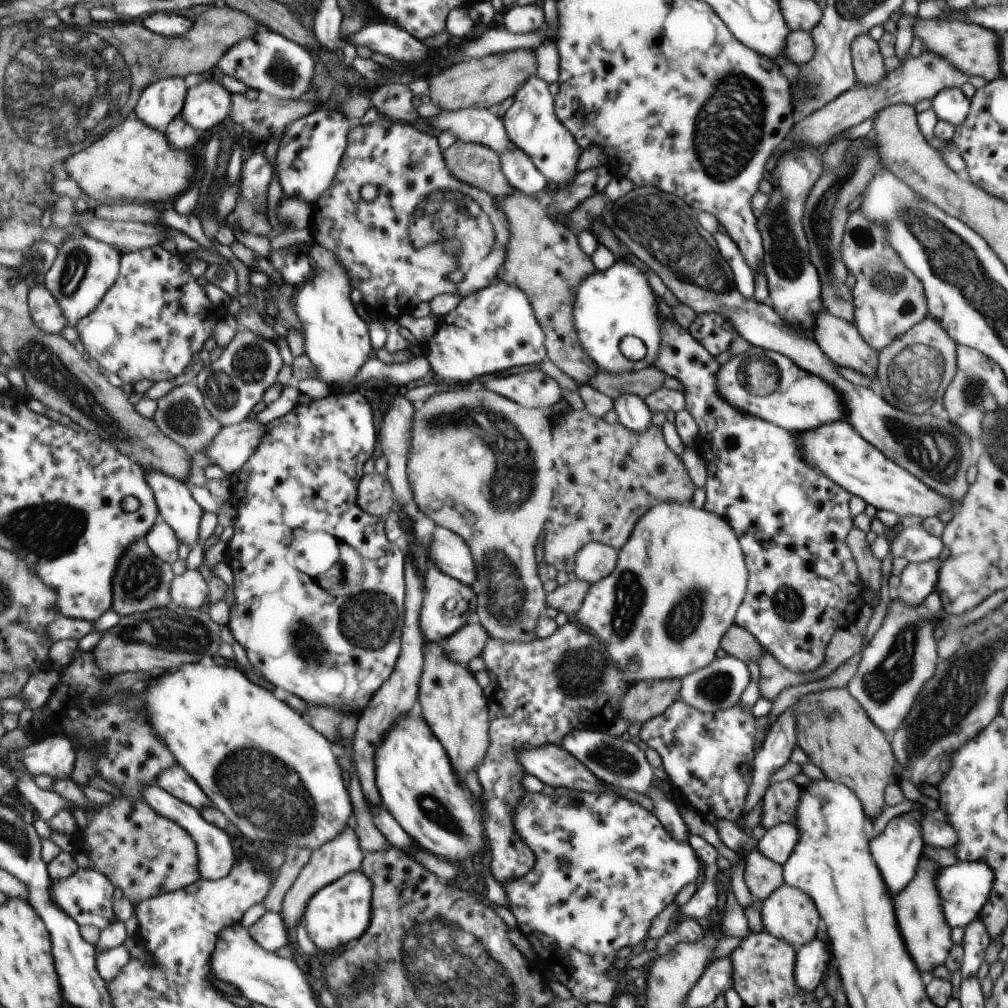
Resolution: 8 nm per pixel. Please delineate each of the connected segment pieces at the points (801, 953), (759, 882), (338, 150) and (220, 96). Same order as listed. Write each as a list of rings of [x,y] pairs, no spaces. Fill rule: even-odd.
[[[815,938],[796,950],[796,968],[794,976],[797,988],[802,993],[812,993],[822,982],[827,970],[830,947],[826,948],[823,941]]]
[[[756,850],[747,854],[744,870],[746,887],[758,901],[766,900],[774,890],[784,884],[781,866]]]
[[[322,108],[294,122],[276,136],[270,145],[276,149],[278,177],[284,193],[317,204],[335,184],[347,148],[347,135],[352,124],[344,112]]]
[[[208,79],[189,90],[183,118],[198,131],[212,131],[233,113],[233,94],[218,79]]]

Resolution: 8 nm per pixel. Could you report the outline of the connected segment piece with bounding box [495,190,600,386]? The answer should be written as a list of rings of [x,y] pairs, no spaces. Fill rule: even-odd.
[[[512,190],[510,195],[495,201],[497,201],[497,207],[504,212],[510,230],[506,259],[500,266],[497,278],[508,285],[520,288],[529,297],[537,320],[544,327],[545,348],[548,350],[550,361],[563,373],[574,379],[579,386],[589,385],[589,381],[594,379],[600,370],[590,360],[589,354],[585,352],[580,342],[580,336],[574,326],[573,312],[577,289],[580,287],[581,281],[596,271],[590,256],[580,249],[576,234],[564,223],[550,217],[548,205],[542,205],[533,196]]]

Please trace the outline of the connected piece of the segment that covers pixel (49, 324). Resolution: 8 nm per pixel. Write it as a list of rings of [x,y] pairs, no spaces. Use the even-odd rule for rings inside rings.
[[[44,282],[31,290],[29,299],[33,320],[37,326],[46,333],[64,333],[69,324],[69,318],[65,316],[61,302],[46,288]]]

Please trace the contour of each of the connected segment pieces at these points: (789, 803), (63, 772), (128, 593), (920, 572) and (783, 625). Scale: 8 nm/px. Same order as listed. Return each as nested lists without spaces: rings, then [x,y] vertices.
[[[791,781],[772,782],[761,801],[761,826],[768,831],[780,824],[797,822],[802,787]]]
[[[48,735],[30,747],[13,753],[35,775],[47,774],[53,779],[72,779],[75,766],[75,747],[70,737]]]
[[[146,538],[139,539],[121,559],[114,580],[115,602],[113,609],[124,618],[168,607],[173,604],[172,588],[176,578],[174,566],[161,560],[148,545]]]
[[[943,558],[922,563],[909,563],[902,572],[901,584],[893,591],[893,597],[913,607],[924,604],[934,592],[939,580]]]
[[[668,316],[661,317],[661,324],[665,325],[665,335],[662,336],[661,351],[658,352],[656,364],[657,370],[660,370],[668,377],[677,378],[683,385],[683,394],[685,395],[685,408],[694,418],[699,429],[697,435],[698,446],[708,455],[708,478],[705,485],[705,504],[704,509],[710,513],[722,517],[726,523],[734,530],[738,538],[742,552],[746,554],[746,567],[749,573],[746,598],[737,611],[736,625],[748,630],[761,645],[761,648],[772,654],[782,666],[794,673],[806,673],[817,670],[822,666],[827,657],[828,644],[839,629],[846,629],[858,624],[858,616],[862,616],[862,608],[865,605],[863,592],[866,589],[866,582],[862,581],[861,570],[858,569],[858,562],[854,559],[853,552],[846,545],[846,538],[852,531],[852,518],[848,512],[848,502],[850,502],[850,492],[836,485],[829,480],[820,469],[812,466],[805,460],[801,452],[801,438],[798,433],[789,432],[788,429],[782,429],[777,425],[772,425],[767,421],[759,420],[757,417],[749,416],[748,413],[742,413],[736,406],[726,402],[720,392],[718,392],[717,372],[719,364],[714,356],[696,340],[692,334],[682,329],[677,322]]]

